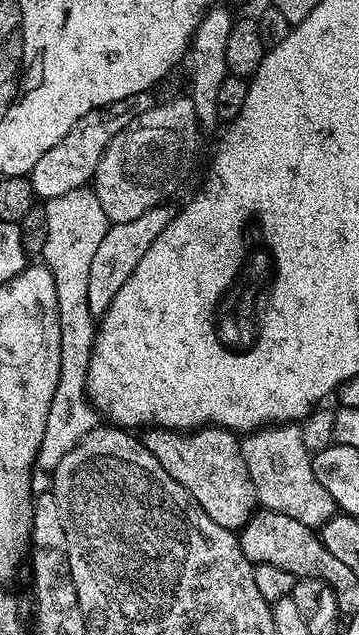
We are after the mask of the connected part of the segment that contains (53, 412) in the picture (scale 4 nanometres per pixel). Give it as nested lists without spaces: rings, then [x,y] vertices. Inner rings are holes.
[[[69,316],[69,320],[59,320],[61,331],[61,365],[59,366],[59,386],[55,386],[55,398],[51,398],[51,410],[47,410],[47,426],[43,430],[43,442],[37,451],[36,467],[52,473],[63,462],[64,456],[71,454],[81,439],[98,427],[99,413],[89,400],[85,390],[89,359],[93,353],[95,335],[94,317],[85,320],[85,316]]]

